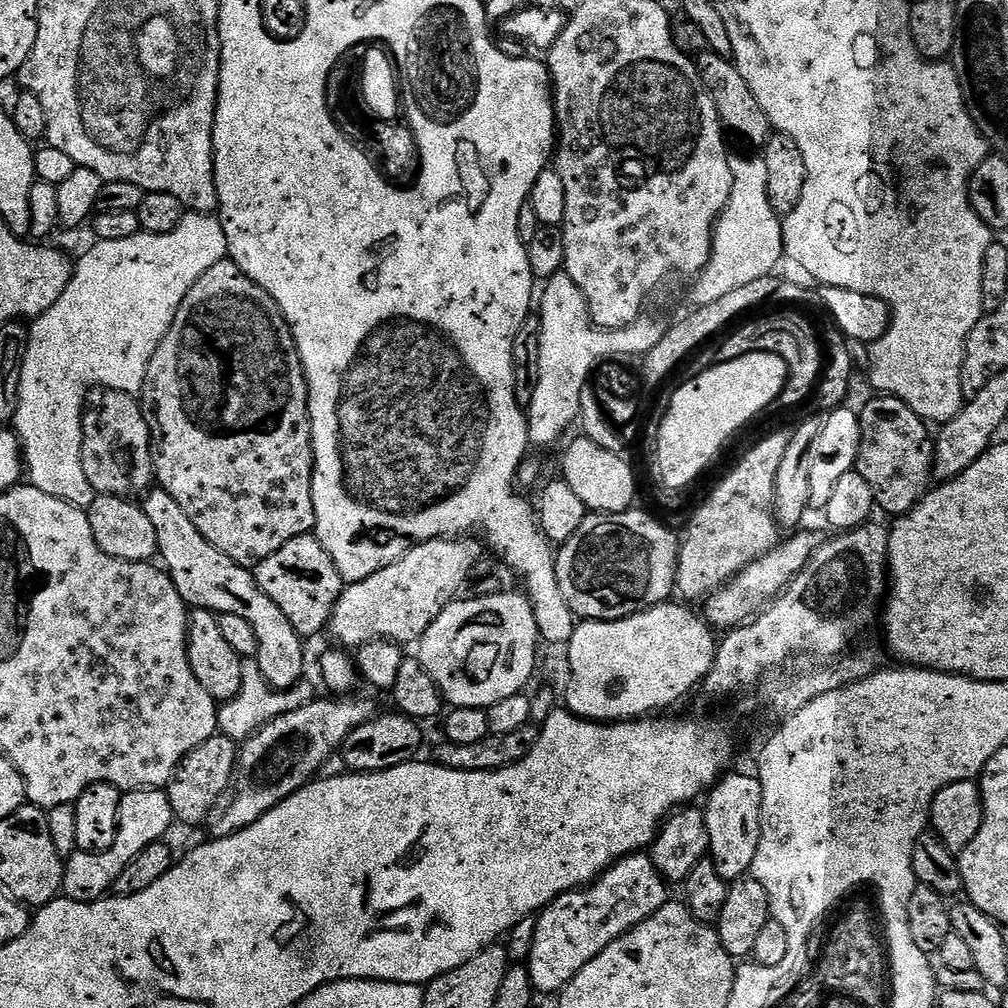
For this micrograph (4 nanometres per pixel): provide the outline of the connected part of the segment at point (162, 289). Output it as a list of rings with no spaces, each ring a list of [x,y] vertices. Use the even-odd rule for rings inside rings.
[[[189,211],[182,218],[178,230],[174,230],[170,234],[150,234],[142,230],[134,238],[118,238],[118,242],[96,240],[93,245],[93,248],[81,260],[75,261],[72,277],[62,294],[62,298],[58,298],[58,302],[54,302],[54,306],[50,306],[50,310],[46,310],[31,321],[28,329],[28,349],[26,350],[26,358],[22,362],[20,401],[14,421],[14,431],[20,437],[20,447],[26,465],[26,476],[27,479],[32,479],[29,480],[31,487],[42,490],[46,494],[54,494],[54,498],[62,498],[66,502],[85,510],[95,502],[98,495],[94,486],[90,486],[90,478],[86,478],[86,470],[82,470],[82,442],[84,441],[84,421],[82,417],[86,411],[86,397],[89,395],[90,389],[93,386],[99,386],[101,389],[114,392],[143,393],[144,379],[146,378],[146,370],[150,366],[150,358],[154,358],[162,338],[166,338],[166,334],[186,298],[190,286],[194,286],[194,282],[198,282],[198,278],[202,278],[202,274],[206,274],[206,270],[210,270],[210,266],[222,262],[228,256],[226,234],[222,230],[219,219],[212,214],[194,211]]]

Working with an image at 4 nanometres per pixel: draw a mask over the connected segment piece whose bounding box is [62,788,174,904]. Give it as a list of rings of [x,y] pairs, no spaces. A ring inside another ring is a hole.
[[[141,788],[128,790],[120,797],[120,821],[118,822],[118,838],[114,838],[114,846],[105,852],[78,852],[67,857],[64,865],[63,895],[69,900],[86,902],[101,899],[112,892],[114,882],[130,862],[146,850],[146,846],[163,841],[168,827],[174,824],[172,807],[168,801],[167,791],[158,788]]]

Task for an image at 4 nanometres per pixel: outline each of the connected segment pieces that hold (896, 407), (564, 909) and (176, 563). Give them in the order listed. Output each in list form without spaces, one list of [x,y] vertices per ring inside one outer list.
[[[883,394],[877,395],[875,398],[877,400],[870,401],[869,404],[865,406],[864,412],[862,408],[862,411],[859,413],[860,425],[862,426],[862,442],[860,443],[860,453],[856,459],[854,471],[858,474],[862,474],[862,478],[866,478],[866,482],[870,485],[870,490],[874,490],[874,498],[876,499],[879,511],[881,513],[883,511],[889,512],[889,514],[892,515],[892,518],[899,518],[905,516],[915,504],[920,503],[921,498],[929,491],[930,483],[928,484],[928,480],[931,481],[933,479],[932,450],[934,447],[934,436],[931,431],[928,433],[929,425],[926,421],[918,414],[914,414],[914,410],[910,410],[910,406],[906,406],[906,402],[902,402],[896,396],[885,396]]]
[[[629,854],[617,860],[591,884],[575,892],[563,892],[536,916],[534,946],[526,961],[533,989],[537,993],[563,992],[586,962],[594,962],[610,942],[622,938],[622,934],[646,922],[646,918],[669,903],[667,887],[651,855]]]
[[[153,487],[143,497],[142,507],[146,518],[150,518],[150,522],[154,525],[154,532],[158,534],[159,559],[164,559],[163,567],[169,578],[178,586],[178,594],[182,594],[185,602],[193,609],[205,608],[208,612],[238,614],[238,618],[246,618],[246,622],[250,622],[250,626],[254,626],[254,634],[258,637],[258,650],[254,658],[260,669],[264,671],[268,684],[277,690],[287,690],[295,688],[297,684],[301,683],[305,679],[305,641],[296,633],[294,626],[290,626],[290,618],[286,618],[286,614],[282,614],[282,610],[278,610],[278,606],[274,606],[271,598],[260,589],[255,575],[245,565],[234,562],[226,554],[222,554],[222,550],[218,550],[210,542],[206,542],[206,538],[202,538],[202,534],[196,529],[194,522],[190,522],[190,518],[186,518],[186,510],[182,510],[182,506],[178,506],[178,502],[174,502],[174,498],[170,494],[166,494],[164,488]]]

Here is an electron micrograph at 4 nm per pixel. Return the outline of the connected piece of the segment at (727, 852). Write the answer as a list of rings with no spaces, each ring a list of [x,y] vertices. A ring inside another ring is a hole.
[[[736,772],[733,776],[727,776],[717,780],[707,793],[708,804],[704,808],[704,817],[706,830],[710,834],[710,858],[718,874],[731,882],[751,873],[754,854],[758,854],[758,842],[762,834],[762,786],[756,774],[747,776],[744,772]]]

